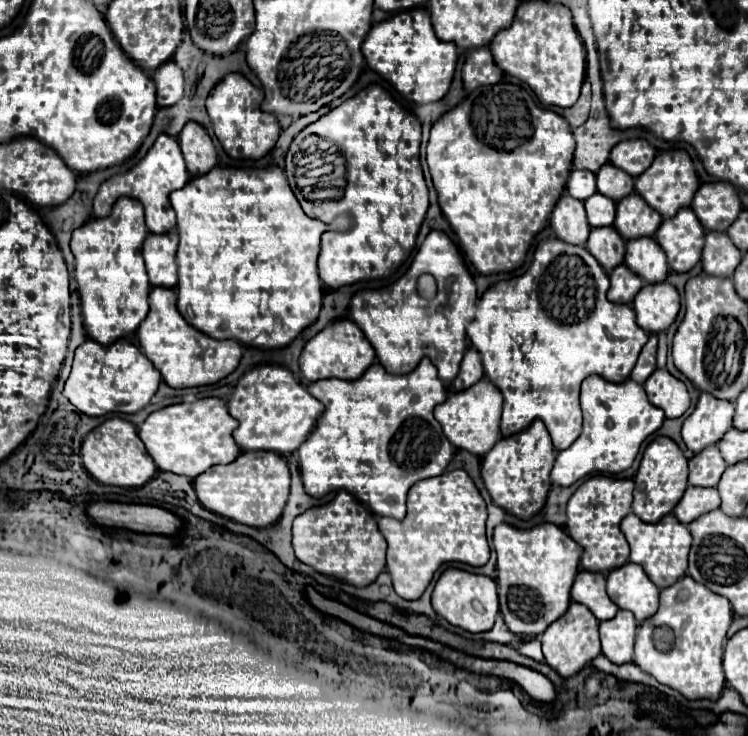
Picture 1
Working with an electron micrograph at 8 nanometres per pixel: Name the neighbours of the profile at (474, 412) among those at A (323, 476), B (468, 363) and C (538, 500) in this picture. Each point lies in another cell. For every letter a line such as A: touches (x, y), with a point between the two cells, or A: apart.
A: touches (441, 425)
B: touches (473, 384)
C: touches (492, 447)

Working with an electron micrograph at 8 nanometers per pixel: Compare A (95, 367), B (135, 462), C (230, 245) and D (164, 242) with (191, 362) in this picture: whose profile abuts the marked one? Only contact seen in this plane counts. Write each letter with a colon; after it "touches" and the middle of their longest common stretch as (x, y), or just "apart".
A: touches (151, 362)
B: apart
C: touches (199, 329)
D: touches (163, 287)

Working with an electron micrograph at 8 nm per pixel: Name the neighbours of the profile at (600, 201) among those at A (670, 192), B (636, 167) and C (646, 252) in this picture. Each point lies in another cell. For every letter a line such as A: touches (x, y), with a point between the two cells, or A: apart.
A: apart
B: apart
C: apart

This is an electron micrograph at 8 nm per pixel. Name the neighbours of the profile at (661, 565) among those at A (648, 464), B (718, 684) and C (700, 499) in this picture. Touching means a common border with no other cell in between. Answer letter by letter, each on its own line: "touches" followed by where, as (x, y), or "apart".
A: touches (649, 522)
B: touches (673, 583)
C: touches (678, 519)

